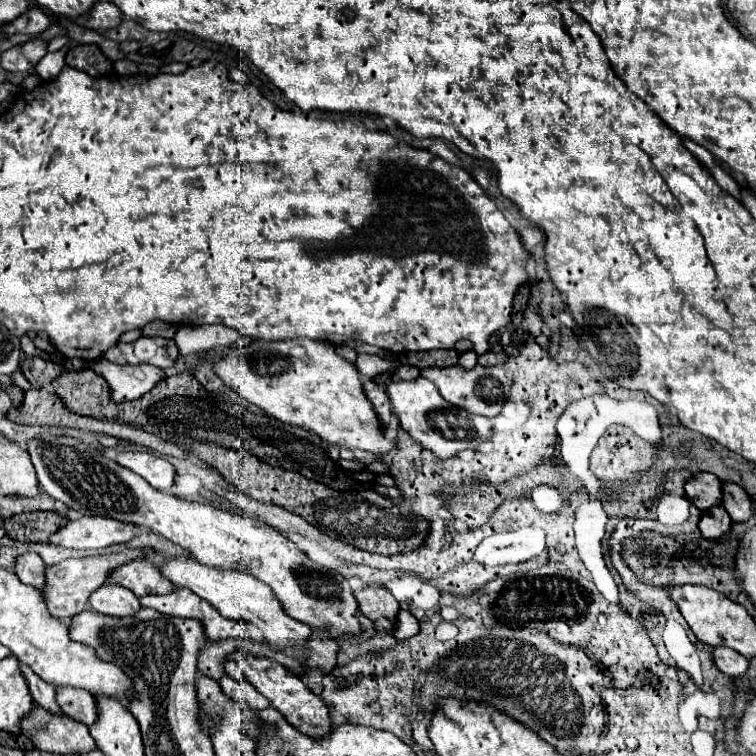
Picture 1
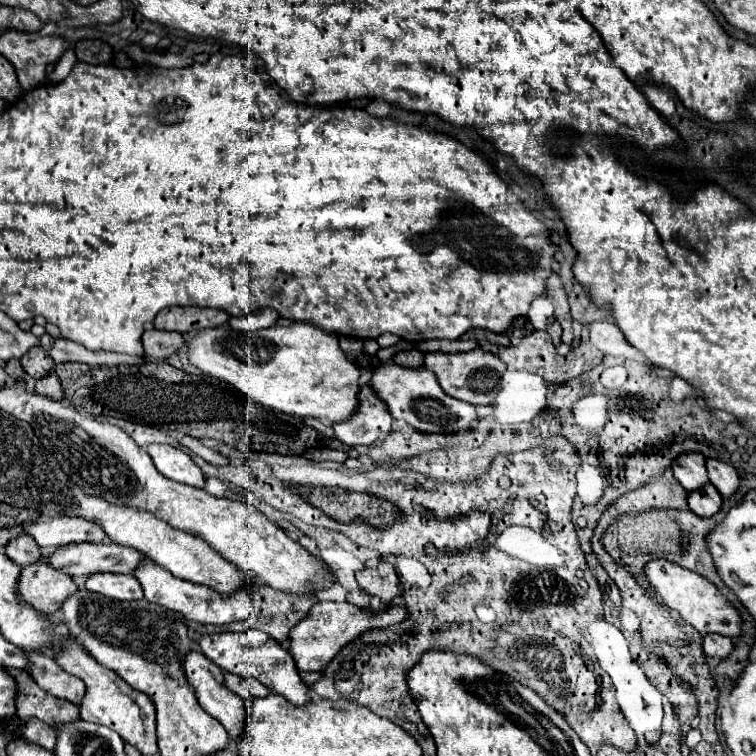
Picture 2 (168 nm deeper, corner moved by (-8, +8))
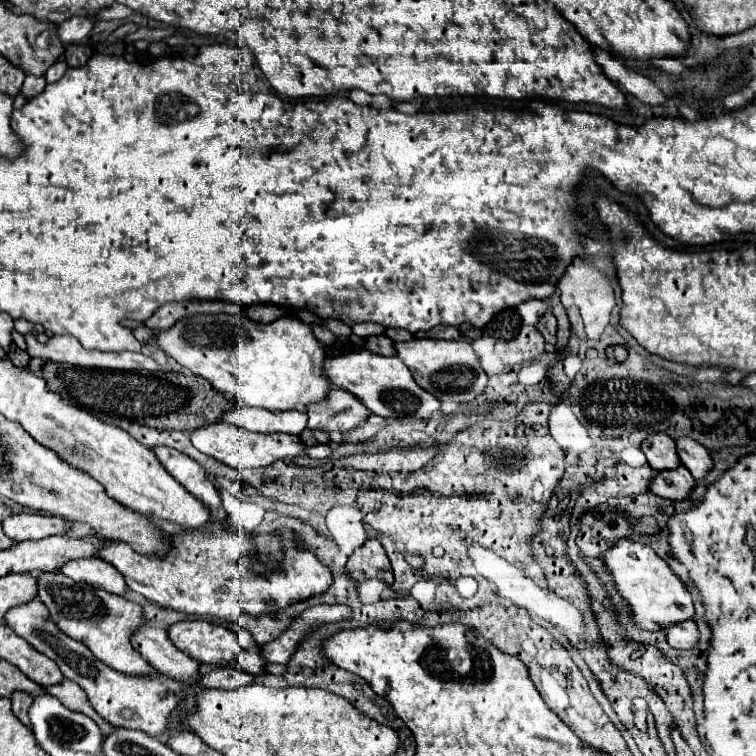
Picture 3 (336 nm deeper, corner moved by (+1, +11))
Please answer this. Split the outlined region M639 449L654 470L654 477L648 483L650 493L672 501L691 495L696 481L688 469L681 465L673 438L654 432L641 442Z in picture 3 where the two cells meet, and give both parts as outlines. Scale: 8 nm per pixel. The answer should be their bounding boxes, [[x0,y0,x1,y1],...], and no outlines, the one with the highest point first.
[[639,432,681,471],[648,465,695,501]]

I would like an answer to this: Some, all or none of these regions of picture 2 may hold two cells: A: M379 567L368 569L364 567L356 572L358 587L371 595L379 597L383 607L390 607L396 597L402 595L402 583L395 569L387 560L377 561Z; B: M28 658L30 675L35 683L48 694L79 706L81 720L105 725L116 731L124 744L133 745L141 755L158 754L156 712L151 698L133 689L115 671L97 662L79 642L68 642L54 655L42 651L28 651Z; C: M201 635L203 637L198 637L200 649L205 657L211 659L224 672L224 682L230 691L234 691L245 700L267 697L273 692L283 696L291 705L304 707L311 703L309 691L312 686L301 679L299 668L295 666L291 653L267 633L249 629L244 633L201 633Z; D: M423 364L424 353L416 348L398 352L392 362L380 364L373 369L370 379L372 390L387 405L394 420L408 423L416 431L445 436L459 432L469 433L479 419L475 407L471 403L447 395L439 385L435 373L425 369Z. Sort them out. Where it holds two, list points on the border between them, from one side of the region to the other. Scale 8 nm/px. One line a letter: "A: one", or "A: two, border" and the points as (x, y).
A: one
B: two, border (53, 655), (54, 660), (60, 666), (84, 682), (86, 690), (79, 706)
C: two, border (224, 672), (233, 672), (240, 676), (251, 676), (262, 682), (271, 691)
D: two, border (392, 362), (411, 368), (422, 366)

